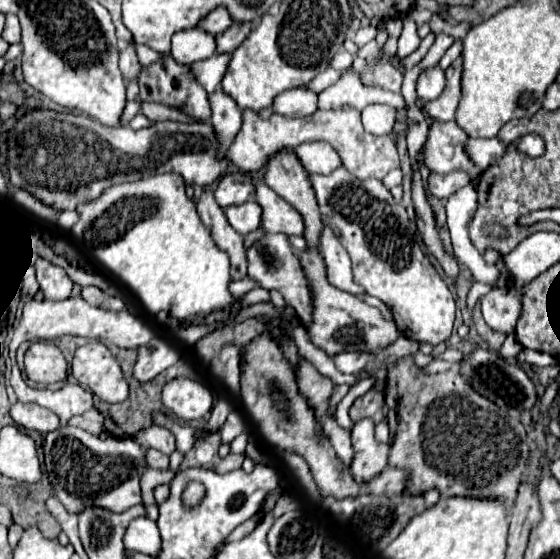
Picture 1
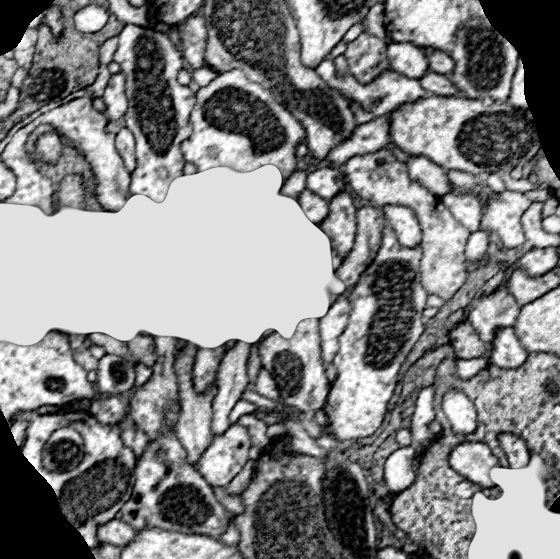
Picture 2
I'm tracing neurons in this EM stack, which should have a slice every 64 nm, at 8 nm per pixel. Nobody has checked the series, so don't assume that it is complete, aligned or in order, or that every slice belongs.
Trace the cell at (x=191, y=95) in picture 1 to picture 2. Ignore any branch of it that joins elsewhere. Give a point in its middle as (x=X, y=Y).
(x=365, y=58)

